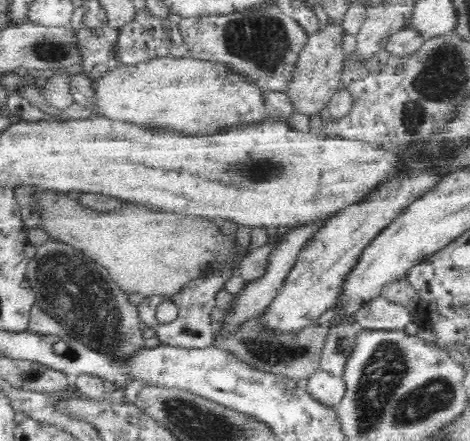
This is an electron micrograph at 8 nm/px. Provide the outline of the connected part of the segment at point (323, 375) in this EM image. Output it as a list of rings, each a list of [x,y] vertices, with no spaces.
[[[318,370],[307,382],[306,389],[325,405],[338,407],[346,394],[346,381],[343,376],[335,376],[326,370]]]

